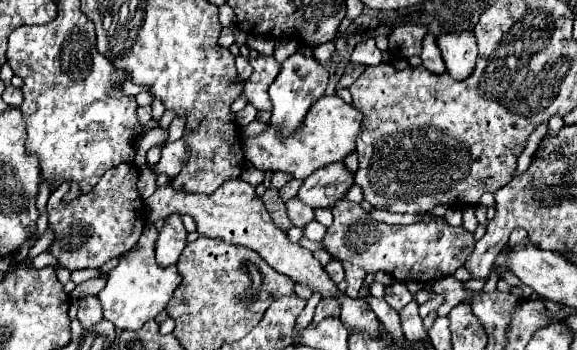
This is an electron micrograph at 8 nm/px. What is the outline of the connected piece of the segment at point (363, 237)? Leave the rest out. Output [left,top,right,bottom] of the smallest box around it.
[321,200,475,296]

